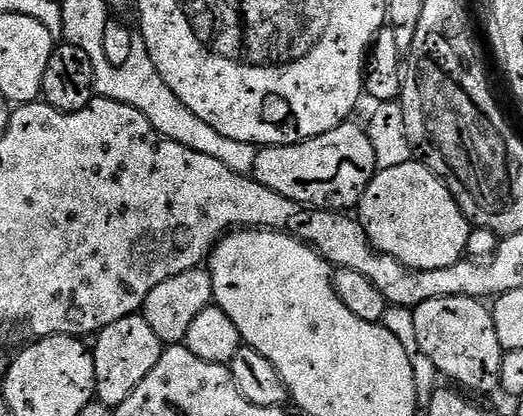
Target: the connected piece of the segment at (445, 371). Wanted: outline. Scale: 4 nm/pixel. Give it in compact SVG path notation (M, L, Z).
M448 296L423 302L418 308L413 309L415 338L419 338L419 350L423 350L423 354L431 358L442 377L447 376L451 379L448 381L467 390L471 388L475 392L496 393L501 387L501 367L506 350L501 347L499 336L496 334L492 311L481 304L484 303L476 296Z

